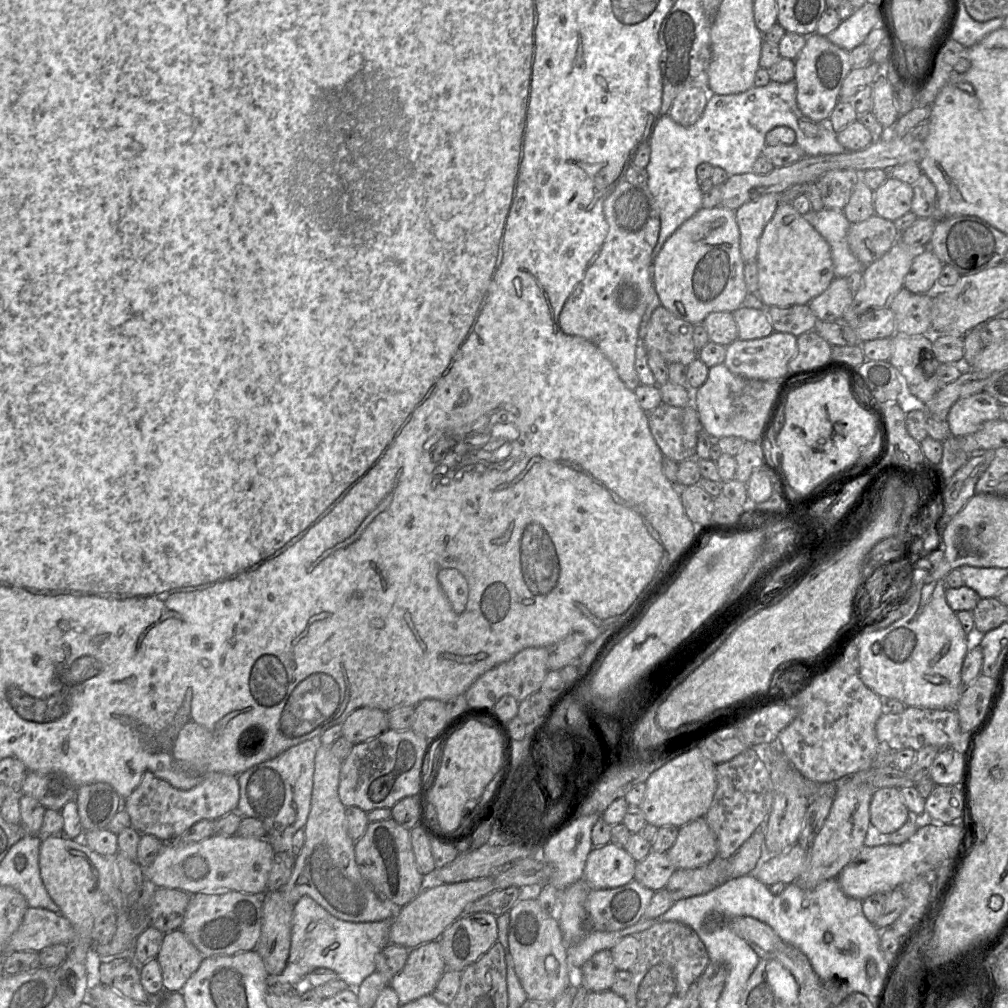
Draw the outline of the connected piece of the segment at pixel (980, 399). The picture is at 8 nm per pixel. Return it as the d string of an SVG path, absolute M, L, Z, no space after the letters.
M985 391L956 401L947 415L950 436L973 434L987 421L1000 419L1001 404Z

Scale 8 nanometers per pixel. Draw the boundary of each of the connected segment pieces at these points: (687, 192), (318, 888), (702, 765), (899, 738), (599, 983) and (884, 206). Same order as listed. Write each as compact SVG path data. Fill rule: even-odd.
M795 80L787 83L770 81L762 87L753 86L745 92L729 95L709 94L705 110L699 120L688 127L676 123L669 115L661 115L649 139L650 161L646 166L647 187L660 216L660 232L653 250L653 260L667 239L702 208L696 168L701 163L724 169L730 176L753 173L753 164L766 146L766 134L777 126L787 126L796 134L799 145L801 122L813 122L797 107Z
M320 745L314 760L313 787L310 811L304 826L305 841L300 853L295 857L295 864L288 882L279 890L284 897L295 904L301 897L309 896L334 917L347 922L378 922L395 919L402 907L389 899L379 899L371 890L370 884L362 877L355 859L355 841L346 828L346 807L342 804L339 793L339 779L342 761L330 751L330 746Z
M696 746L678 755L654 771L646 780L646 791L639 806L646 823L656 827L683 825L703 817L708 811L716 791L716 765Z
M907 707L901 713L883 713L876 723L878 740L881 744L887 744L892 751L906 748L918 751L926 746L951 746L963 755L970 731L961 730L955 708Z
M602 950L593 955L581 967L579 973L573 975L573 988L582 986L588 992L610 990L617 973L611 950Z
M889 176L873 192L874 211L878 216L894 222L911 211L914 191L910 184Z

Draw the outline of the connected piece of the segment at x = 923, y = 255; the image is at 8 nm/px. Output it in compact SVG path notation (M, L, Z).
M926 247L914 258L905 276L904 287L914 294L933 293L942 268L940 259Z

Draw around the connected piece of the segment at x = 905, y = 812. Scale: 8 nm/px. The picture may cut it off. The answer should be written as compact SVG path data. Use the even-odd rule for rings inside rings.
M896 787L879 788L870 802L870 822L880 834L890 834L909 819L909 809Z

